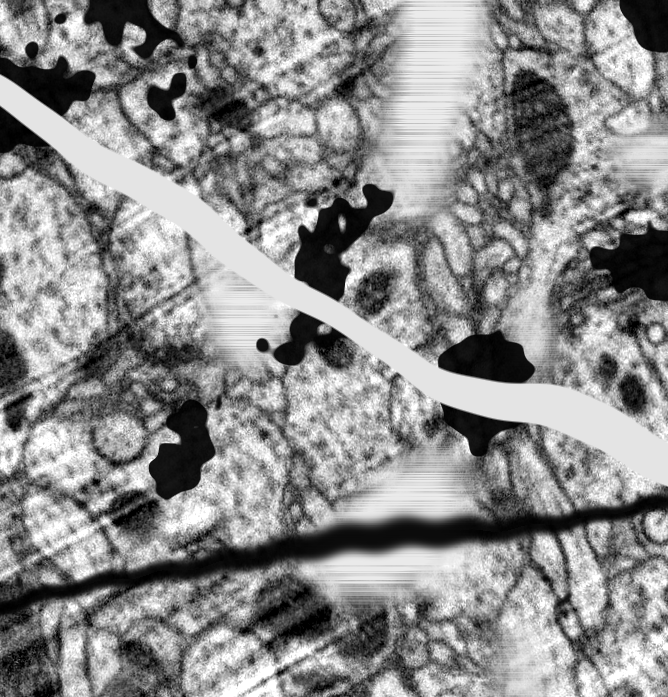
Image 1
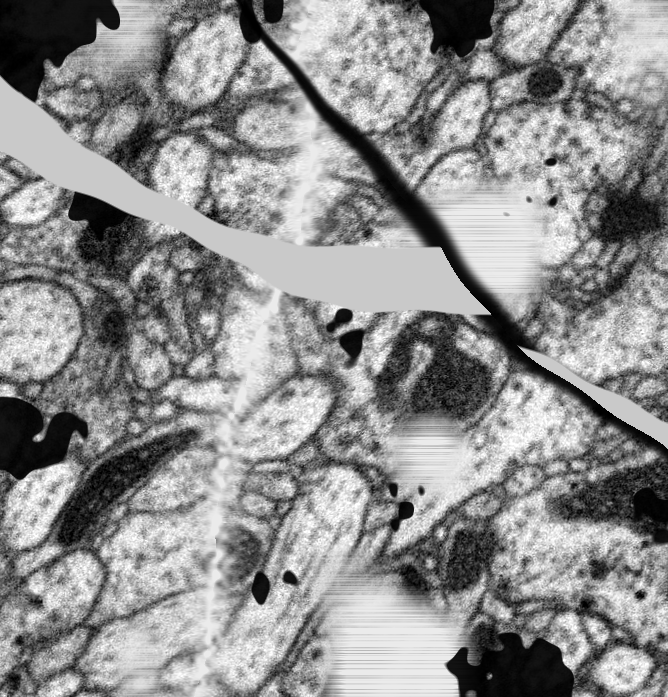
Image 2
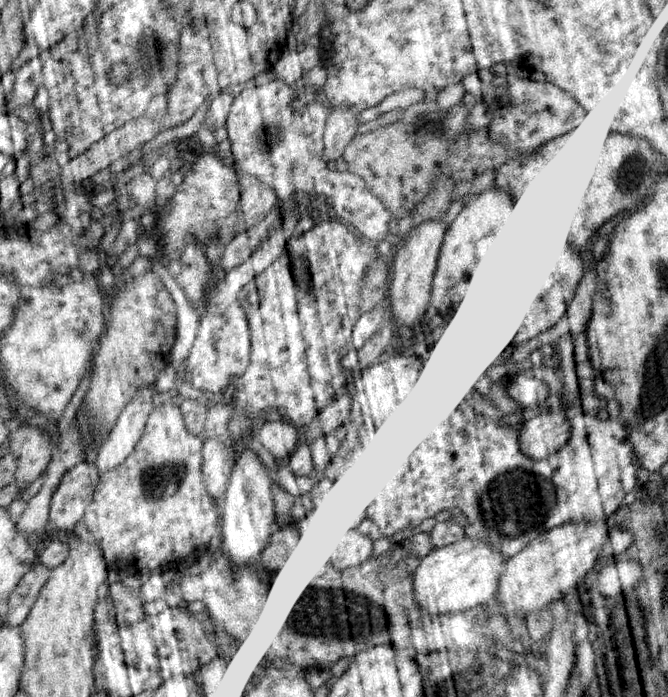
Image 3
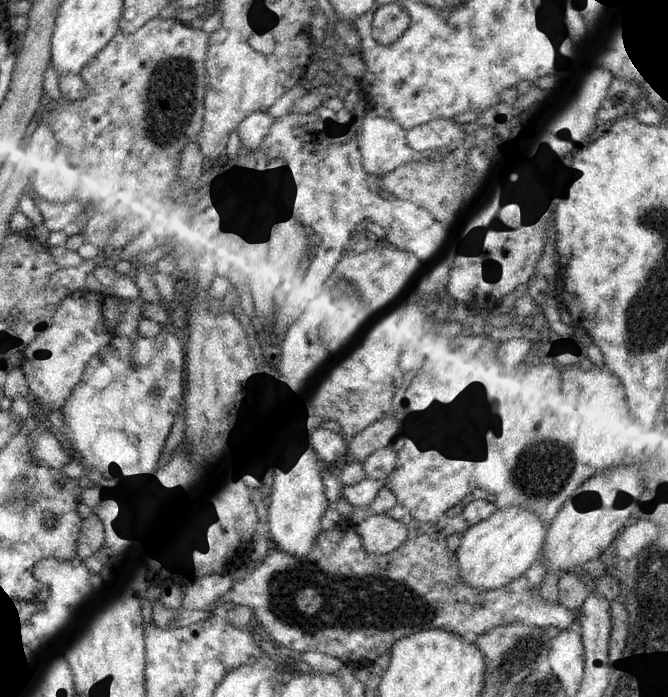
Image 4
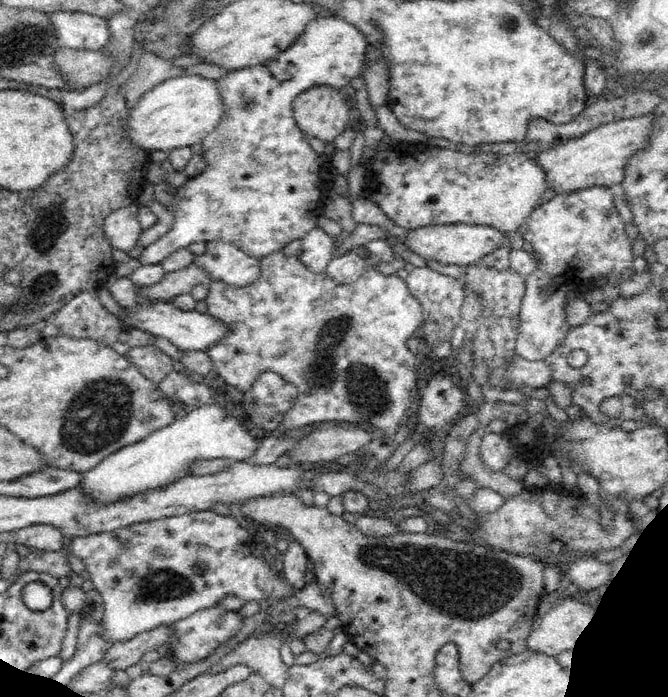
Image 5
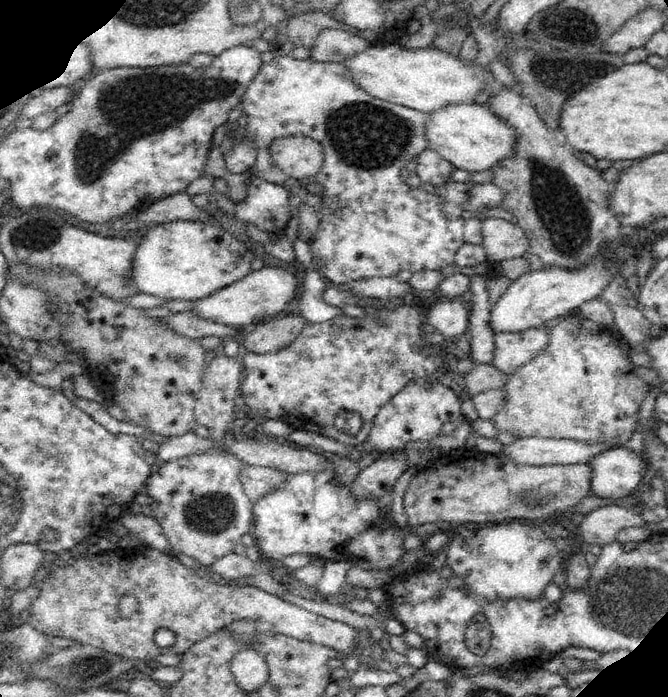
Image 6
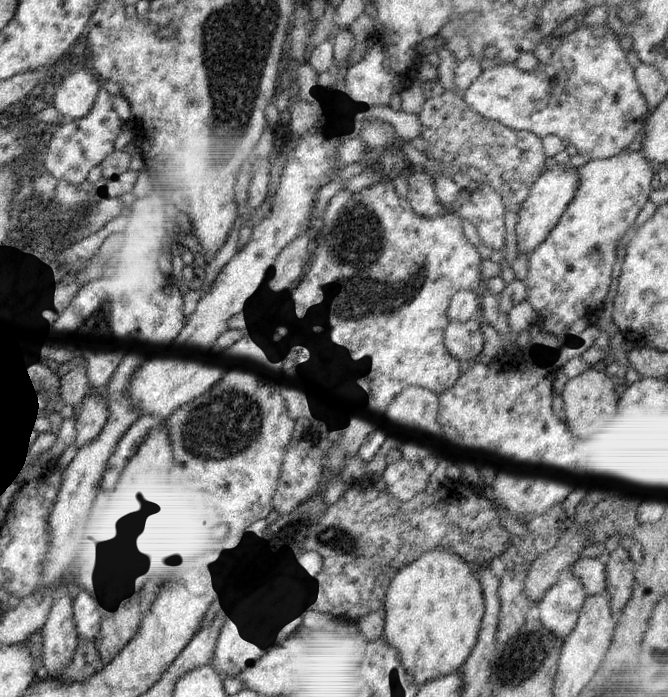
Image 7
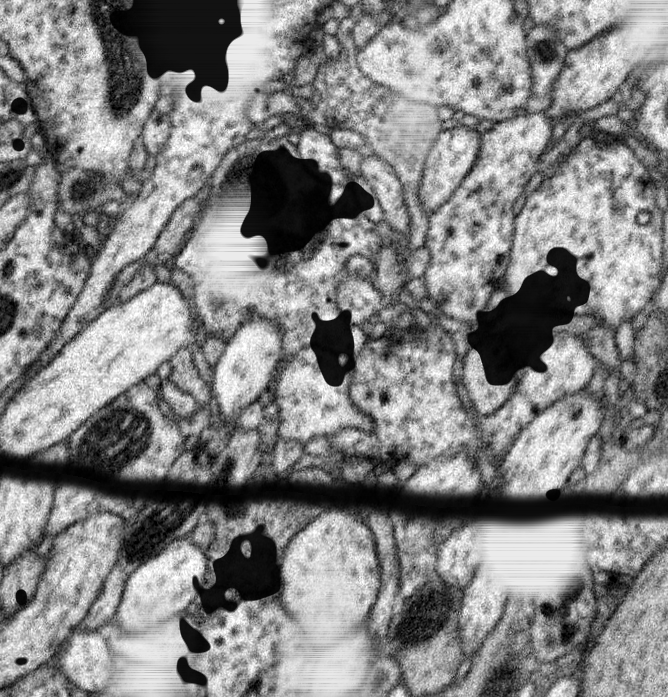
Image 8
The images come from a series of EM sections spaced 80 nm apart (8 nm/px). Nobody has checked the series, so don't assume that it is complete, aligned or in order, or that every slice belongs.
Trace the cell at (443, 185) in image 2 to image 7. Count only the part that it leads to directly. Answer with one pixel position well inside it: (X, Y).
(552, 195)

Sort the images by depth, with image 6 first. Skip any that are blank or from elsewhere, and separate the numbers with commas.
6, 3, 4, 1, 5, 7, 8, 2

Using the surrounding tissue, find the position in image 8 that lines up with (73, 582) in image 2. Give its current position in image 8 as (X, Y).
(93, 540)

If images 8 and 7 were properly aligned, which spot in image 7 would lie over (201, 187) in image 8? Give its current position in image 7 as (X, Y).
(302, 238)

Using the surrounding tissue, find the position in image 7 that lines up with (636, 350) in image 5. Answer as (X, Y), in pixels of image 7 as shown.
(524, 3)

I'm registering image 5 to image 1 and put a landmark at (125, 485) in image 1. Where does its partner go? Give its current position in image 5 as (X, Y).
(267, 103)

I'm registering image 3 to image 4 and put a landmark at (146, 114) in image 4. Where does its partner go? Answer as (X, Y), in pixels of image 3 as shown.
(122, 77)

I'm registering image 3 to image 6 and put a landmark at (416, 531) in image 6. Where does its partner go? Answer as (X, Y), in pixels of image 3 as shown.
(130, 286)

